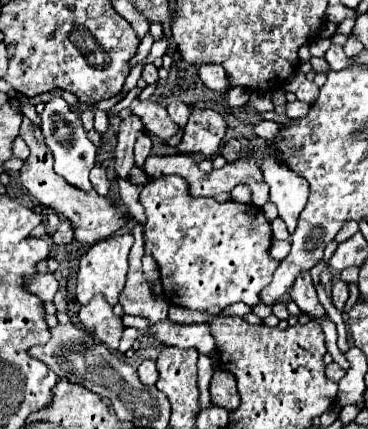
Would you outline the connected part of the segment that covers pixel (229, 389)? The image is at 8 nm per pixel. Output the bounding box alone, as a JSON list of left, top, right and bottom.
[211,369,239,411]

